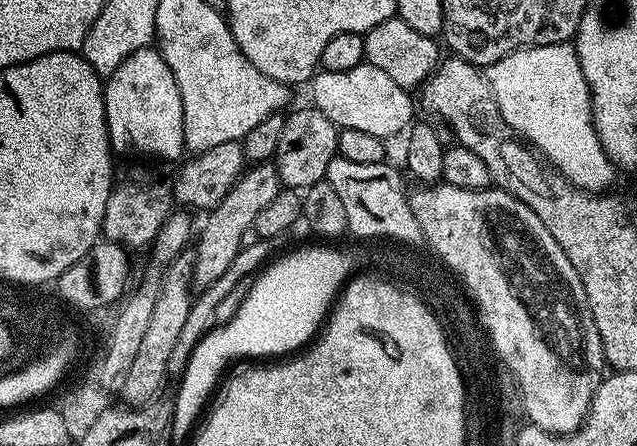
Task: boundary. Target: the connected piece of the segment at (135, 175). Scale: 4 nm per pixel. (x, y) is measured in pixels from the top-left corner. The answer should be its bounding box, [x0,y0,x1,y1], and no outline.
[102,164,172,248]

